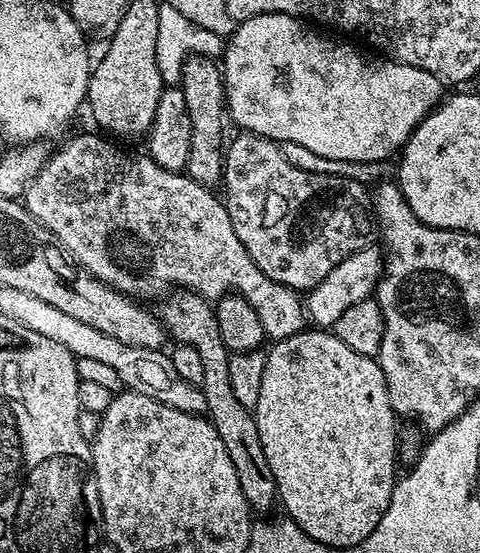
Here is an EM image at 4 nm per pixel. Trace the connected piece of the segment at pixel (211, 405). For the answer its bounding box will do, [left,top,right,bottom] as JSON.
[158,288,278,511]

